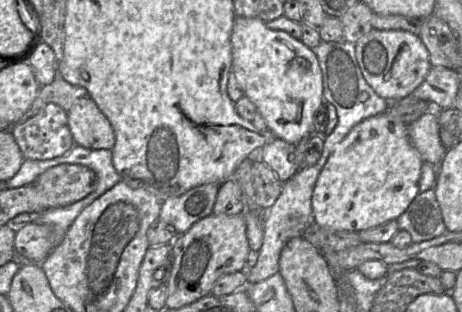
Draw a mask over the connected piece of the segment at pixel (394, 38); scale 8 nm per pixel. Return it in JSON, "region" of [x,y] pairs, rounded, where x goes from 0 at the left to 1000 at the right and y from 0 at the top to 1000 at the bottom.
{"region":[[[805,93],[768,138],[768,173],[792,263],[816,304],[844,327],[885,308],[916,266],[935,215],[911,122],[872,96]]]}

